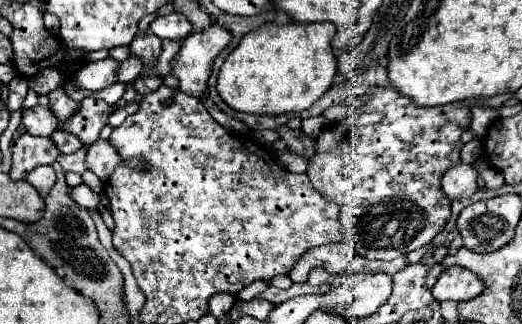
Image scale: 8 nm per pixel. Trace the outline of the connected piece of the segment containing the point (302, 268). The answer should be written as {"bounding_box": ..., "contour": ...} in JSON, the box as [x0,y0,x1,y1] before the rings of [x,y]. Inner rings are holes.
{"bounding_box":[289,244,357,282],"contour":[[[331,244],[331,246],[319,246],[315,250],[309,250],[303,254],[301,262],[295,266],[295,270],[289,274],[293,282],[307,282],[309,272],[313,268],[323,268],[329,274],[339,274],[349,268],[351,258],[355,258],[357,252],[351,244]]]}

